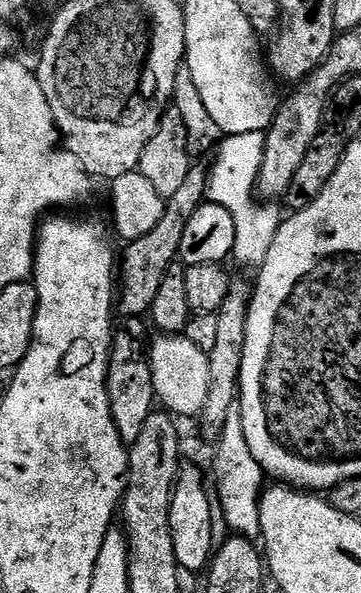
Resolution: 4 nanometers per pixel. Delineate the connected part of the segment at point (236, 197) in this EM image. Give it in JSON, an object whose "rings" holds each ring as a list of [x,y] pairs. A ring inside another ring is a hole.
{"rings":[[[253,132],[252,134],[236,134],[235,136],[226,136],[223,144],[218,148],[218,161],[214,165],[209,165],[210,187],[208,189],[209,203],[224,206],[228,214],[232,214],[232,222],[236,222],[236,242],[232,253],[233,259],[239,260],[246,268],[257,269],[268,258],[268,250],[272,250],[272,242],[278,233],[278,227],[281,226],[284,219],[284,212],[278,206],[262,206],[266,208],[257,208],[254,205],[256,201],[256,189],[258,187],[258,175],[260,166],[264,162],[264,146],[266,145],[265,132]]]}

